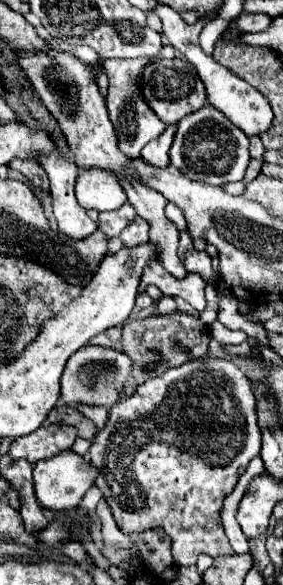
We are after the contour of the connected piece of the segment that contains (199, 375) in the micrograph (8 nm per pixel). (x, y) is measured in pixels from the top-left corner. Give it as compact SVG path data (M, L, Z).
M208 358L208 360L190 360L184 362L182 366L176 366L174 370L166 370L162 376L150 378L146 380L132 398L118 402L112 410L110 416L104 424L104 428L96 434L96 438L92 440L90 446L90 454L92 454L92 464L98 470L96 476L96 486L102 490L104 500L108 502L118 526L122 526L122 530L126 534L138 534L156 526L162 526L166 530L166 534L172 538L172 556L174 556L174 564L176 566L192 566L196 564L198 554L208 554L212 558L218 556L230 556L234 550L224 534L222 522L220 522L220 510L222 510L222 502L224 498L234 490L238 478L246 472L248 462L260 454L260 428L256 424L256 400L254 394L250 390L250 386L222 386L222 360L216 358Z

